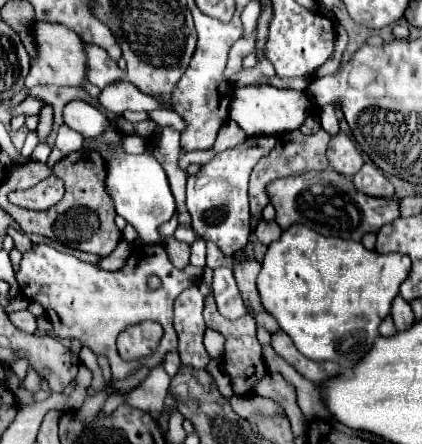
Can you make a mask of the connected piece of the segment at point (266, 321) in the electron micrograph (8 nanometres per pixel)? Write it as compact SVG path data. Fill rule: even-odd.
M236 257L234 259L234 277L240 289L240 295L244 299L244 305L248 307L248 313L254 317L256 325L268 329L270 333L280 331L278 323L266 313L266 309L260 303L258 291L256 291L256 277L260 273L260 263L250 261L248 257Z

